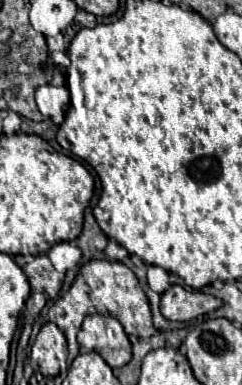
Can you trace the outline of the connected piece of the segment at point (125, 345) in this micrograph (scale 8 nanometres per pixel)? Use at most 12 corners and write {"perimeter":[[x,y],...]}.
{"perimeter":[[90,315],[78,343],[120,369],[132,359],[124,327],[110,315]]}

